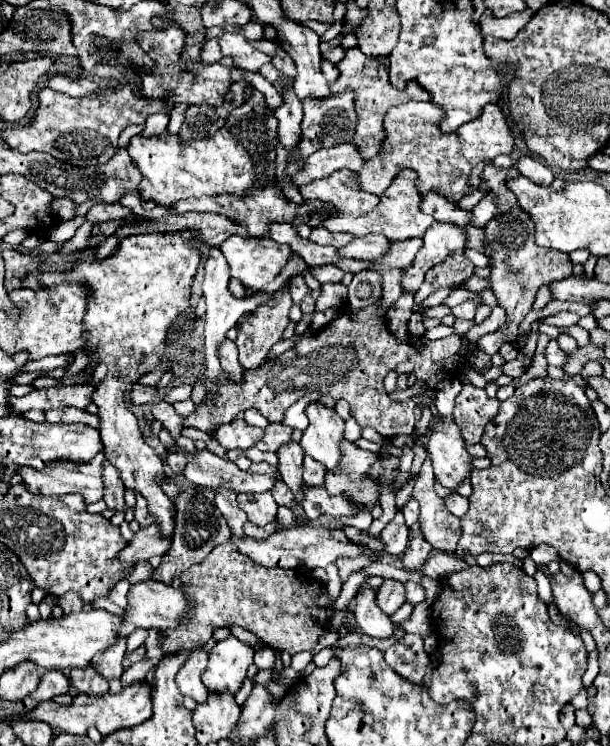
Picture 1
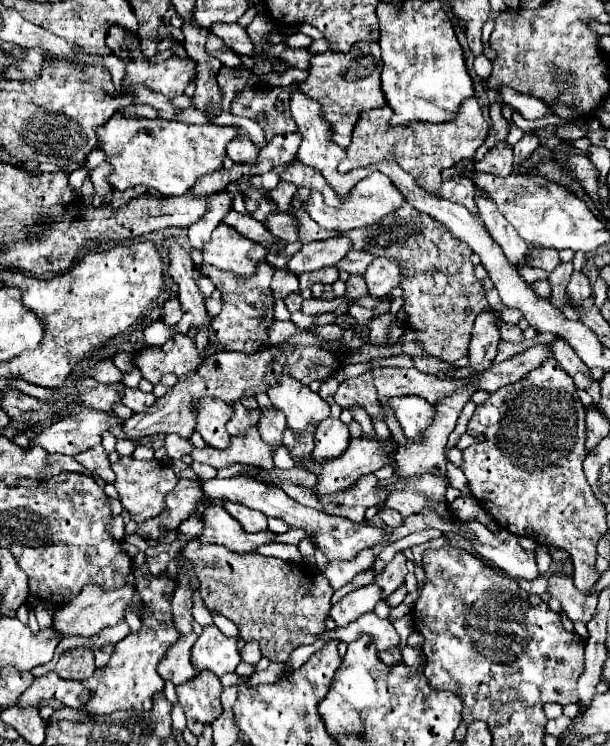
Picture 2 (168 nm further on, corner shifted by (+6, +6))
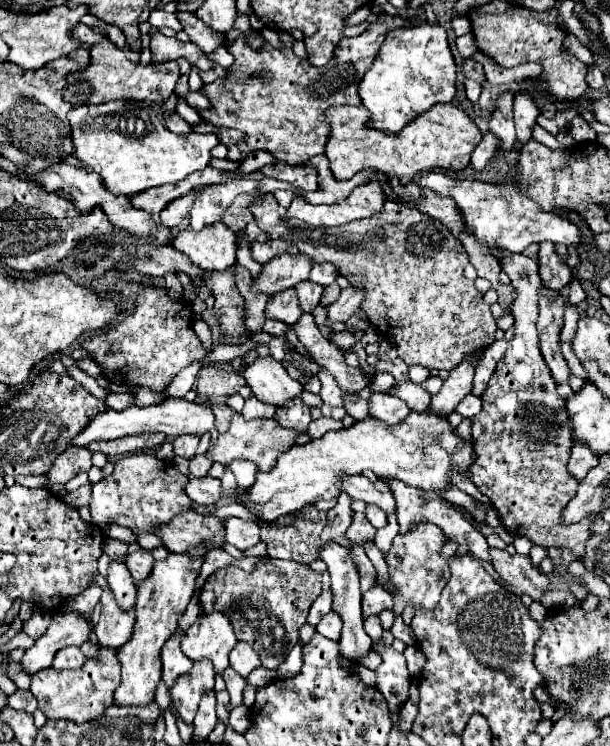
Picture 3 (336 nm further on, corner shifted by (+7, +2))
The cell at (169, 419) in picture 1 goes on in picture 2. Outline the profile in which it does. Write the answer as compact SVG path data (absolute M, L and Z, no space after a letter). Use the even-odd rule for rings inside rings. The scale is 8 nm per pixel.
M125 387L125 395L121 395L121 403L127 405L133 413L141 413L155 403L155 395L153 393L143 393L141 389Z

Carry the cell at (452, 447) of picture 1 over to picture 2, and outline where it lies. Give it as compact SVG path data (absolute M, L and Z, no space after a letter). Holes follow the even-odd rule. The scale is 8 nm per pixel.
M415 395L391 397L389 405L395 411L395 417L397 417L405 437L417 437L423 429L427 429L433 419L433 411L435 411L435 405L427 403L425 399L415 397Z

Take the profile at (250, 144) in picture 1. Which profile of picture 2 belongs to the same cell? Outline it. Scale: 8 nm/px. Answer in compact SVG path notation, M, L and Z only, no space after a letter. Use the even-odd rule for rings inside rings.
M117 111L113 119L97 127L99 149L105 151L107 163L113 167L107 181L113 189L125 191L131 185L147 185L163 195L183 195L189 191L197 177L213 173L223 165L225 145L235 137L231 127L217 125L187 125L165 119L125 117Z

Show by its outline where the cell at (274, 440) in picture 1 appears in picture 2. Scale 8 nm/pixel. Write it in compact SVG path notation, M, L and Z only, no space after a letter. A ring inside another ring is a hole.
M239 401L233 405L233 415L227 423L227 433L229 435L239 435L245 429L249 429L251 425L257 425L261 417L261 409L245 409Z

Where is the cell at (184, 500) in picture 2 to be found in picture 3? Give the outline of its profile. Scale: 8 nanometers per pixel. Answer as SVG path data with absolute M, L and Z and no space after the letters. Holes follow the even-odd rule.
M194 455L190 459L190 479L198 479L198 477L206 477L208 471L212 467L212 461L206 455Z

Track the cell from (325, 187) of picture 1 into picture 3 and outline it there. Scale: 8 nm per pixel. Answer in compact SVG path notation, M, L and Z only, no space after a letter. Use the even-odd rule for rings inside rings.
M276 163L276 167L264 167L262 173L266 177L288 181L290 185L294 185L300 191L318 191L318 175L312 167Z

